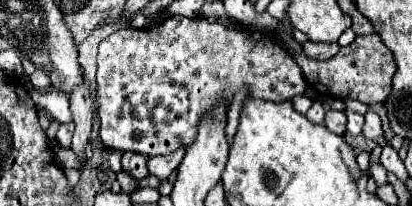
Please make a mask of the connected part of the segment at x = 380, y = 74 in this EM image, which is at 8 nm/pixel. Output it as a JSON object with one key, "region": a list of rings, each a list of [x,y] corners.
{"region":[[[285,31],[277,33],[277,39],[281,41],[281,45],[285,45],[285,49],[289,49],[293,53],[293,59],[297,61],[297,65],[301,65],[309,87],[313,87],[317,93],[323,93],[323,95],[335,97],[335,99],[343,99],[343,101],[357,99],[367,105],[383,103],[387,99],[387,95],[391,93],[391,81],[395,75],[395,59],[393,59],[393,53],[383,45],[383,41],[379,39],[377,33],[355,37],[355,41],[351,45],[341,47],[339,53],[335,57],[331,57],[329,61],[307,59],[303,55],[301,45]]]}

